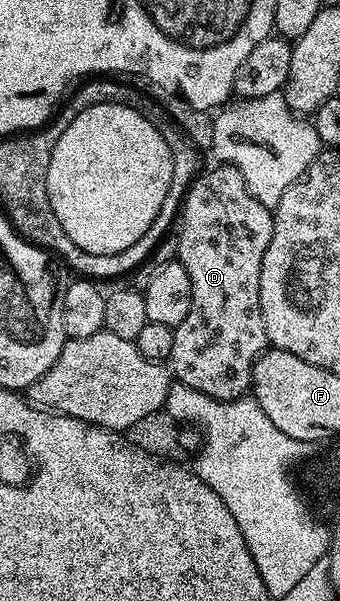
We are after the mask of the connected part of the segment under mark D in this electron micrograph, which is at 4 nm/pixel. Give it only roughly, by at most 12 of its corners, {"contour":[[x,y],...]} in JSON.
{"contour":[[219,163],[180,204],[173,379],[251,391],[274,214]]}

